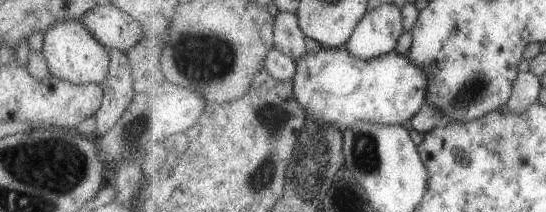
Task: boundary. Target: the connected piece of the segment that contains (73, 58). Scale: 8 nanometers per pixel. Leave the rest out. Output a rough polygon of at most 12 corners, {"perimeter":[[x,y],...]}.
{"perimeter":[[81,19],[44,35],[50,74],[103,85],[110,54]]}

